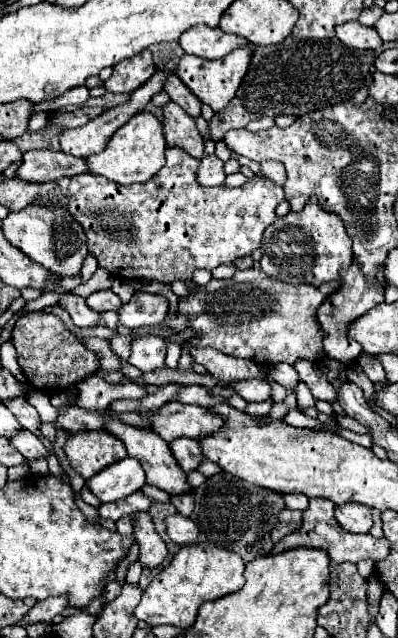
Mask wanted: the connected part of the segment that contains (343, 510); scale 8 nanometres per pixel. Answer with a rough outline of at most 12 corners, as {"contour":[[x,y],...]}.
{"contour":[[364,504],[336,506],[344,530],[366,534],[372,514]]}

